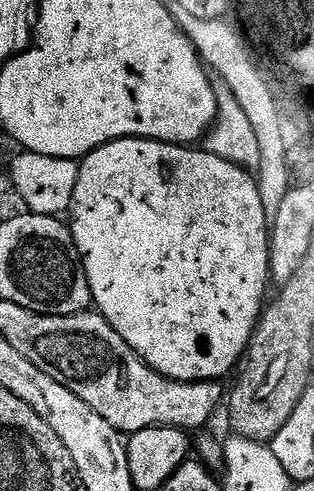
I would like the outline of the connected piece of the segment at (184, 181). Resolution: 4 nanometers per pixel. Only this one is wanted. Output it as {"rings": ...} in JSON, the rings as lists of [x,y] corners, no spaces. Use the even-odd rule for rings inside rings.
{"rings":[[[120,138],[114,142],[108,142],[107,145],[99,147],[98,150],[91,151],[91,153],[86,154],[84,158],[80,159],[77,167],[77,179],[75,180],[75,196],[73,197],[73,205],[71,207],[71,215],[72,214],[73,222],[71,221],[71,229],[73,231],[73,239],[77,245],[77,251],[81,257],[83,268],[87,272],[87,280],[91,288],[91,296],[93,297],[93,306],[95,307],[96,313],[103,315],[107,320],[107,324],[111,324],[111,328],[115,328],[115,332],[119,332],[119,336],[123,336],[123,340],[127,340],[127,344],[131,344],[133,351],[136,352],[152,370],[176,382],[215,382],[224,379],[224,374],[229,374],[233,369],[235,369],[234,371],[238,369],[239,363],[246,357],[249,343],[253,341],[253,334],[257,331],[257,323],[261,321],[262,313],[267,305],[265,293],[268,292],[269,286],[271,287],[271,275],[269,272],[271,214],[270,211],[265,208],[263,196],[257,185],[257,179],[250,171],[244,170],[242,166],[231,164],[219,156],[210,154],[209,151],[204,148],[172,146],[169,142],[155,142],[152,138]]]}

